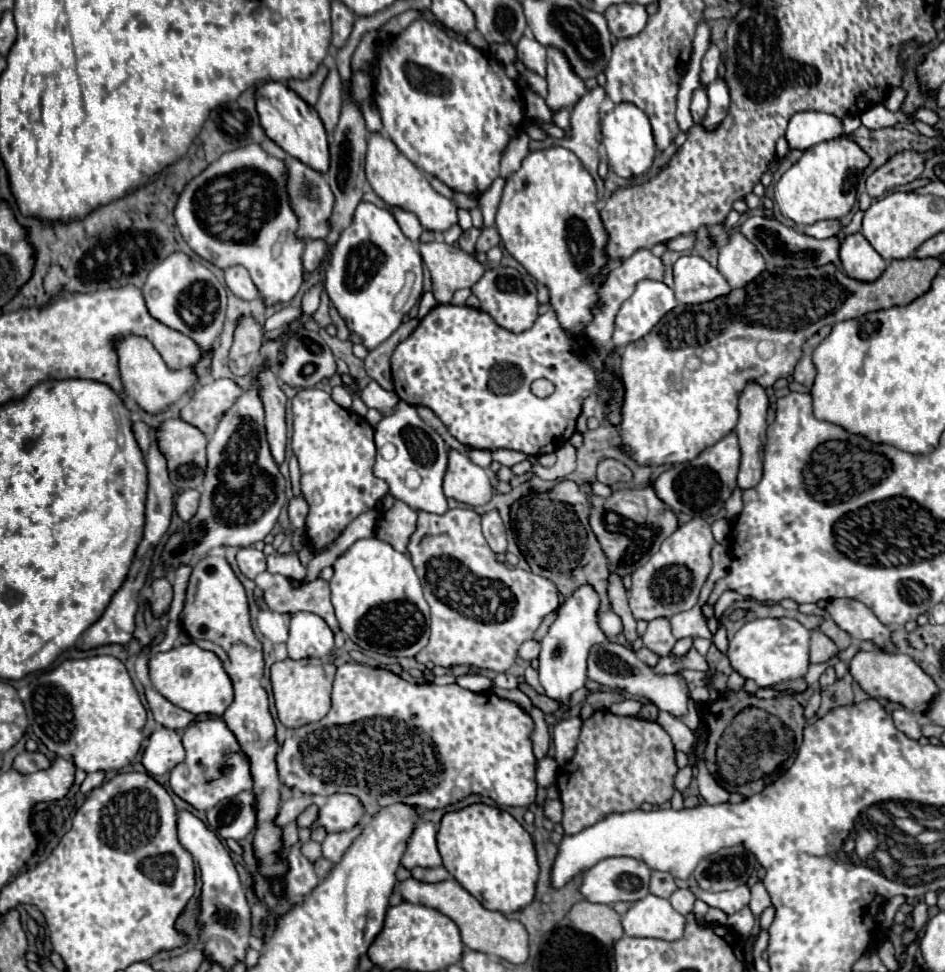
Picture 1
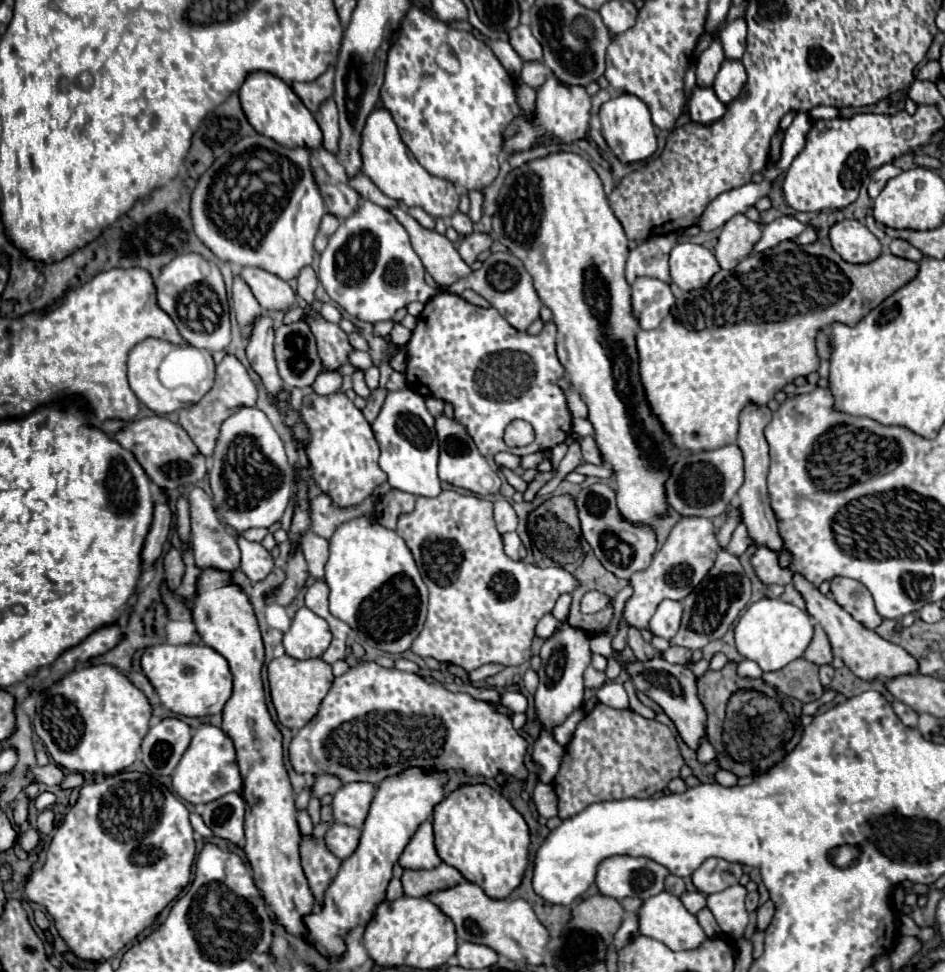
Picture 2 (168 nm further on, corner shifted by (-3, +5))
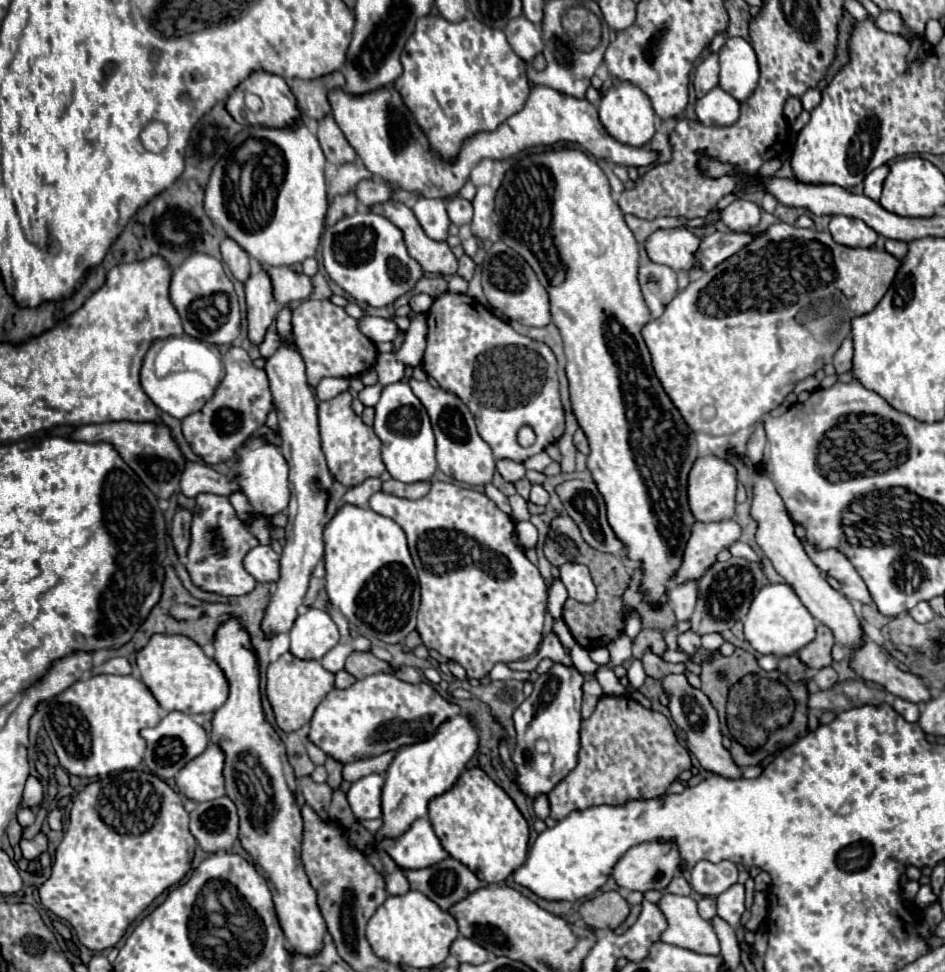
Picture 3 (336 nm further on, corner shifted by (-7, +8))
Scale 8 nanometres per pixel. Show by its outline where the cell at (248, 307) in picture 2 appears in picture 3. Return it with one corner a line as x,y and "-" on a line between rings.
222,237
220,241
220,253
224,263
230,267
230,271
234,273
234,277
238,281
246,281
250,277
250,257
246,255
246,251
242,251
242,247
238,243
234,243
234,239
230,237

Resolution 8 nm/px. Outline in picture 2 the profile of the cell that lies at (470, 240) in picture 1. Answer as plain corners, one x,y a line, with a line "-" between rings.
456,212
452,218
450,218
450,226
460,234
460,236
470,236
474,230
472,230
472,220
462,214
462,212

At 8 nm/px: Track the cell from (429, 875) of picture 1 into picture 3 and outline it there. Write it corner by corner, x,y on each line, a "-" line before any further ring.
448,857
434,867
404,873
410,881
410,889
424,893
442,911
450,911
454,903
460,903
466,899
466,895
484,885
466,865
454,857

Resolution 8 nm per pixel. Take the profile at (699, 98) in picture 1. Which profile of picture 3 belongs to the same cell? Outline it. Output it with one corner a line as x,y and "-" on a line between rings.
714,87
696,101
696,115
704,125
734,125
740,115
740,103
722,87

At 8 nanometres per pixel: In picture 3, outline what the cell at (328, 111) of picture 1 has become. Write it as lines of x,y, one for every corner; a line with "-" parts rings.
328,115
318,121
318,141
322,145
322,151
326,159
334,165
344,165
344,163
354,163
356,161
356,151
350,147
346,141
344,133
336,125
334,117

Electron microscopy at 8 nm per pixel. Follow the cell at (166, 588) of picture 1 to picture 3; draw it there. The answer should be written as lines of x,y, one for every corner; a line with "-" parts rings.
178,507
172,519
172,541
180,557
186,555
190,545
190,521
192,521
192,513
184,507

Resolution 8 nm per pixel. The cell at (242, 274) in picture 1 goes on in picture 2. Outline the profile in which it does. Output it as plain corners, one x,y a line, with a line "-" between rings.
242,268
238,276
250,286
252,294
264,310
286,310
294,304
296,294
278,276
260,268

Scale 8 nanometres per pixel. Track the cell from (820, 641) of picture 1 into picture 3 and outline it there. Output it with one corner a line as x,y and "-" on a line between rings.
818,625
814,641
810,641
806,647
802,647
802,651
798,651
798,657
808,669
816,671
816,669
828,667
832,663
832,657
830,657
832,643
834,643
832,631
826,625

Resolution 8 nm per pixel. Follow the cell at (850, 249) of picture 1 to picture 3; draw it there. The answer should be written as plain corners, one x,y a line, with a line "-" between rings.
834,215
830,219
830,233
836,243
848,247
872,247
878,239
878,233
864,221
846,215

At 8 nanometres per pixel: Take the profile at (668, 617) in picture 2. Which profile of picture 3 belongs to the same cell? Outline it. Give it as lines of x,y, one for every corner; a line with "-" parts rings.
692,579
690,583
682,583
670,589
670,603
678,621
690,619
696,601
698,601
698,579

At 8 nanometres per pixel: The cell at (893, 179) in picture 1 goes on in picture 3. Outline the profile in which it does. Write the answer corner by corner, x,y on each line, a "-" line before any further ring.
886,165
870,171
864,177
864,195
870,197
872,201
878,201
880,199
880,193
882,193
882,183
884,183
886,175
888,175
888,167

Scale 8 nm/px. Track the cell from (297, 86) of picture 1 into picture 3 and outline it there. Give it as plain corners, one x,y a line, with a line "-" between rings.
334,71
330,75
318,77
318,79
292,79
290,91
296,97
298,109
304,117
320,121
322,117
330,115
330,103
328,103
328,91
334,87
344,87
344,75
340,71

